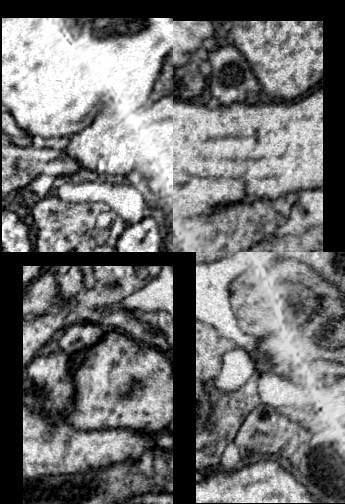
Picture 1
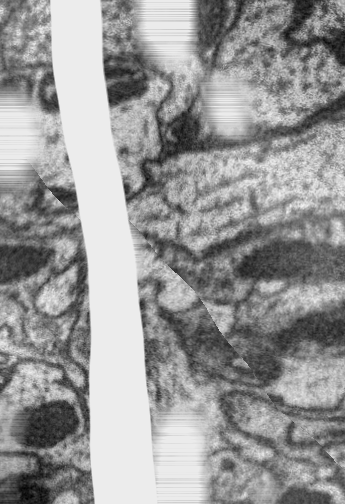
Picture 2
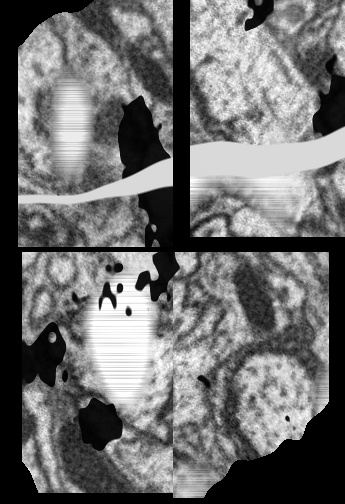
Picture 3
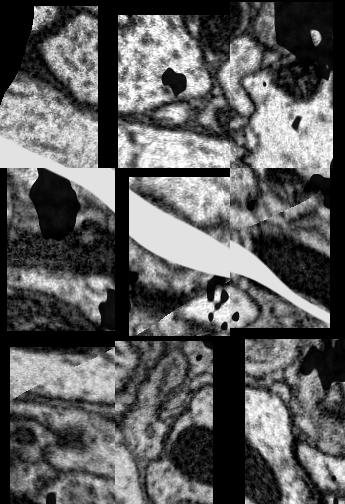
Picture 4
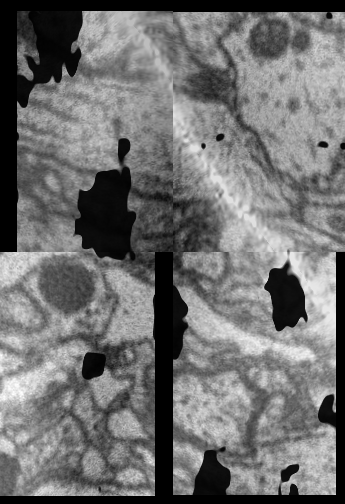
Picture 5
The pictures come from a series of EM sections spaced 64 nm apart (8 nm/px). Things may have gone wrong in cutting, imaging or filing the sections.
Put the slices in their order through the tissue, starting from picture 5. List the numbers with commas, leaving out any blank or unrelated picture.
5, 1, 3, 2, 4

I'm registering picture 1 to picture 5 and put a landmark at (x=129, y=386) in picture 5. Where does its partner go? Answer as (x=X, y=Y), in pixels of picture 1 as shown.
(x=202, y=377)

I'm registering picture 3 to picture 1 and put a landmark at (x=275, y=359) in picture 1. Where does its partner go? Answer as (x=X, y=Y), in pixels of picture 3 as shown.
(x=40, y=235)

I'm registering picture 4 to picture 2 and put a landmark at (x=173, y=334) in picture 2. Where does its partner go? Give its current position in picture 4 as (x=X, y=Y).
(x=141, y=365)

